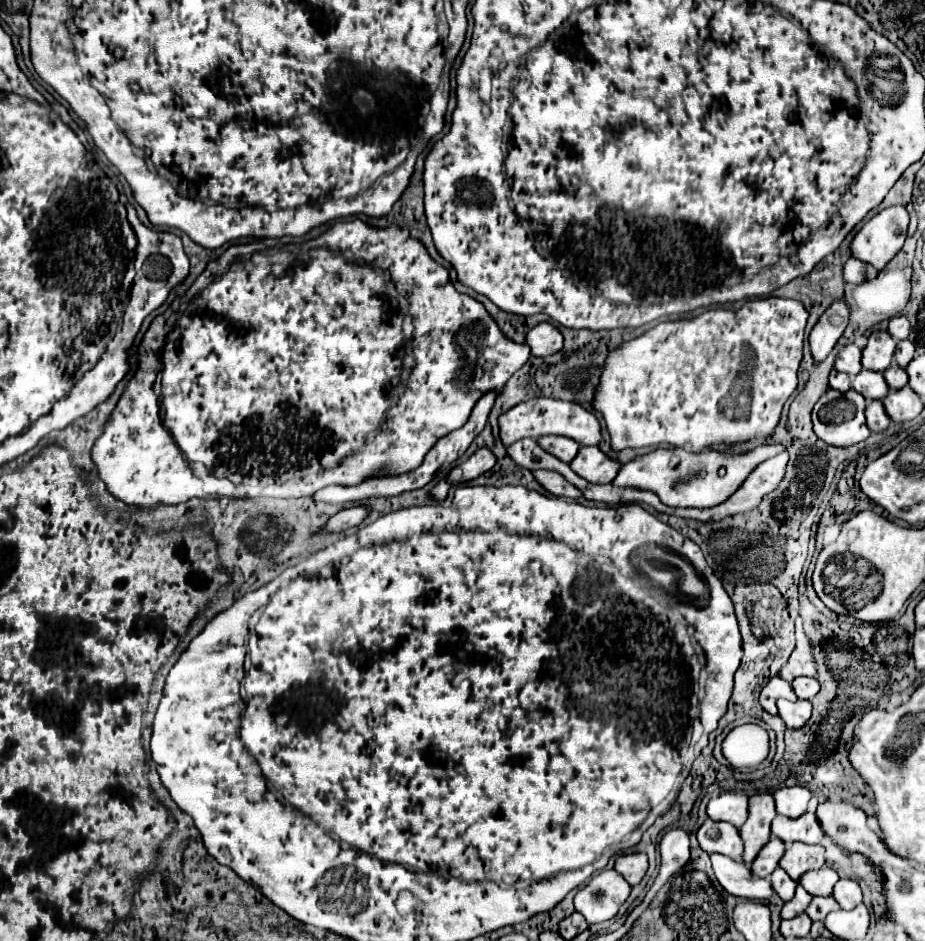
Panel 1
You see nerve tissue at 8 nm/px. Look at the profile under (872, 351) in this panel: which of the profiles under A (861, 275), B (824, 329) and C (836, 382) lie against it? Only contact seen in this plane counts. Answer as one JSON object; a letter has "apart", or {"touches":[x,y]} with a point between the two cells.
{"A":"apart","B":"apart","C":"apart"}

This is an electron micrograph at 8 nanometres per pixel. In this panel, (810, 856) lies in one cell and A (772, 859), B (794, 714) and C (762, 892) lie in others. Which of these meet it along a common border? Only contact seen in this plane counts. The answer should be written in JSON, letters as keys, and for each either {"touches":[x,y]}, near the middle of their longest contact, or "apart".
{"A":{"touches":[782,856]},"B":"apart","C":"apart"}

